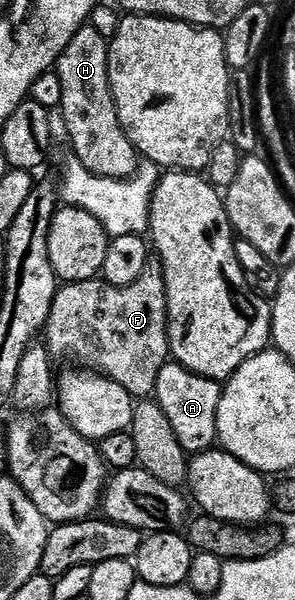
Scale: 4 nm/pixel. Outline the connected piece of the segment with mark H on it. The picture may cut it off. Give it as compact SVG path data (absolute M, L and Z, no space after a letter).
M83 26L75 34L56 65L58 84L62 87L62 120L66 123L66 132L70 135L71 146L74 147L72 156L75 161L100 179L129 180L138 170L140 157L134 151L130 139L126 137L118 121L118 111L110 89L110 50L107 37L102 37L96 29L90 27Z

